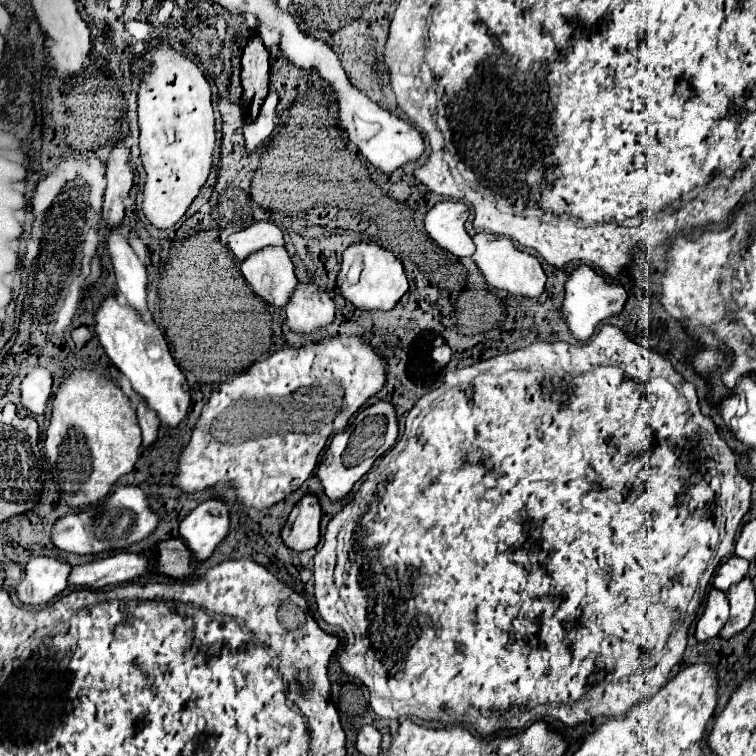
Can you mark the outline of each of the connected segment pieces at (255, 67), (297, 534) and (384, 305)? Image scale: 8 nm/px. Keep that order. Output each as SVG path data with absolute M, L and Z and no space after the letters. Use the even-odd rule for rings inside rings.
M257 34L249 38L241 56L241 84L241 108L249 118L253 118L259 114L259 108L269 92L269 52Z
M305 494L287 518L281 530L285 544L297 552L309 550L319 544L321 524L321 502L315 494Z
M373 242L353 244L349 250L345 250L345 256L349 256L349 258L343 258L341 268L345 268L345 270L341 270L341 274L337 276L337 290L355 308L361 308L361 310L367 310L367 312L371 312L371 310L391 310L399 302L399 298L407 292L409 284L407 284L407 276L403 272L401 260L395 258L391 252L383 250L381 246L377 246ZM349 268L359 268L359 276L347 278L345 272Z

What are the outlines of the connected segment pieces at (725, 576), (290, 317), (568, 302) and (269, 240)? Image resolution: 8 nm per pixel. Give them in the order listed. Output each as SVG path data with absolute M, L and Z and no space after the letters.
M731 556L717 570L717 576L713 578L713 586L723 590L723 592L727 592L731 584L739 582L747 574L747 570L749 570L749 562L747 560L739 558L739 556Z
M299 284L291 302L285 306L285 314L293 332L313 334L335 322L335 304L325 290L315 290L311 296L305 296Z
M581 264L571 272L571 276L565 284L563 316L567 318L567 324L569 324L569 330L573 332L573 336L579 342L583 342L595 332L595 326L599 322L603 322L609 316L619 314L623 310L625 302L627 302L627 292L621 284L609 284L597 270L593 270L587 264Z
M255 222L229 236L229 248L239 260L245 260L267 246L285 246L283 232L273 222Z

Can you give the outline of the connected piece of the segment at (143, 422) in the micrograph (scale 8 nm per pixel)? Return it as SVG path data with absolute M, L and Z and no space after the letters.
M143 400L137 406L137 420L139 420L139 426L143 430L143 444L151 446L157 440L159 418L157 418L157 414Z

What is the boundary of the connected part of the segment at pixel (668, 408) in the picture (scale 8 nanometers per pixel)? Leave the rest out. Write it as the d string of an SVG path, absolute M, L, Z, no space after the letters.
M605 324L597 332L597 336L589 338L583 344L577 344L577 342L533 342L525 348L515 350L515 352L483 360L479 364L467 366L457 372L447 372L445 380L439 388L421 396L405 420L405 432L403 432L401 444L393 446L391 452L385 452L379 458L377 466L373 466L369 470L369 474L361 482L355 496L331 518L331 522L327 526L327 530L329 530L325 536L327 540L325 540L323 548L313 558L317 612L325 622L339 624L345 630L347 646L343 648L343 652L339 656L341 668L347 674L357 676L369 688L369 704L371 704L373 712L377 714L377 718L397 720L397 718L405 718L407 712L411 712L413 716L417 716L421 720L435 720L435 722L443 722L449 726L461 724L461 726L477 732L483 738L491 738L491 734L495 734L499 730L507 730L507 728L523 730L523 724L531 724L535 718L543 718L543 716L559 720L567 726L579 726L579 724L599 718L599 716L623 716L641 698L657 694L667 684L669 672L673 670L673 666L677 666L681 662L685 646L687 646L687 630L679 630L679 628L683 628L683 620L687 616L687 606L697 590L699 578L707 570L709 558L715 560L715 564L721 564L723 556L727 556L733 550L735 532L737 532L743 516L749 512L749 506L751 506L751 482L737 470L735 452L727 446L727 442L723 442L723 438L719 438L715 422L709 416L703 416L699 412L699 400L695 386L691 382L685 382L664 355L639 346L629 336L625 336L625 332L619 330L617 326Z

